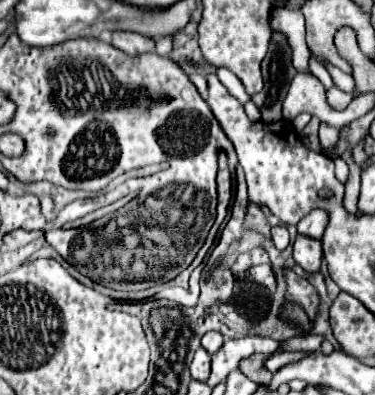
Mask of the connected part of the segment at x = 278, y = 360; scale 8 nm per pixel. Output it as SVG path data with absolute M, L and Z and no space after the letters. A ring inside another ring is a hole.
M302 351L276 353L265 362L265 367L272 373L275 373L281 367L290 363L296 363L304 357L308 356L309 354L310 352Z

